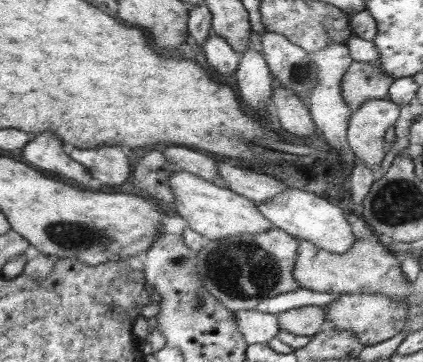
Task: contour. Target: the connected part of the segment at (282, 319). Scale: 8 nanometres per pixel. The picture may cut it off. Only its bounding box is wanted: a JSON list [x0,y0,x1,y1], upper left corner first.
[278,306,326,337]

